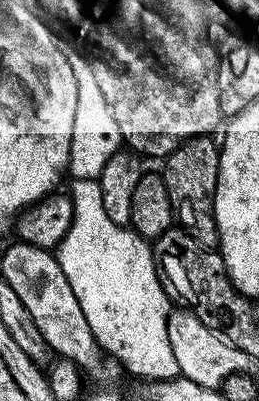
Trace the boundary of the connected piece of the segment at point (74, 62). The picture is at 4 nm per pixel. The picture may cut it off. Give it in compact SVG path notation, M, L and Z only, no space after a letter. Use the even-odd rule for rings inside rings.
M74 53L68 55L70 69L74 69L74 81L78 85L78 110L74 112L74 137L70 141L70 161L68 171L73 180L99 180L102 169L106 169L106 161L121 150L122 140L118 133L118 124L110 113L110 105L106 105L106 97L102 97L102 89L94 77L94 69L87 58Z

